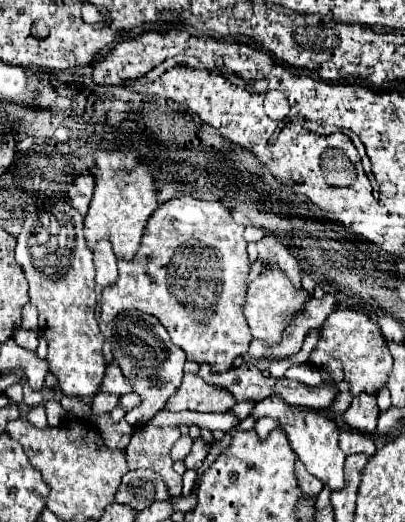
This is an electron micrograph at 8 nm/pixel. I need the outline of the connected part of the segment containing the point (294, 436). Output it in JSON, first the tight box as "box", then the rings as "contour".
{"box":[249,396,345,492],"contour":[[[271,396],[271,398],[257,402],[249,416],[251,418],[269,416],[269,418],[277,420],[279,426],[285,430],[293,452],[305,464],[309,474],[313,474],[317,480],[321,480],[323,486],[329,486],[331,492],[337,492],[337,490],[341,490],[341,486],[345,486],[345,480],[343,480],[345,454],[339,448],[339,432],[337,432],[337,426],[325,414],[315,414],[311,410],[299,410],[297,412],[295,408],[287,406],[279,396]]]}

